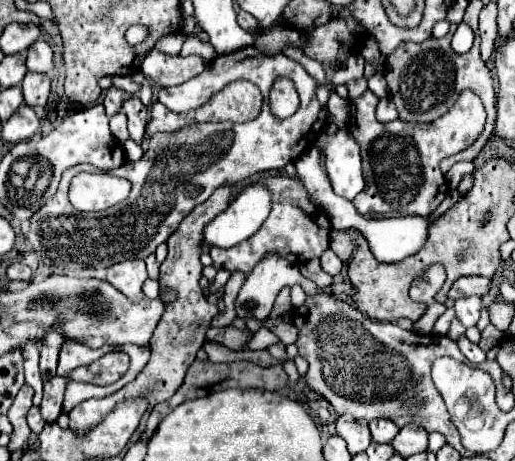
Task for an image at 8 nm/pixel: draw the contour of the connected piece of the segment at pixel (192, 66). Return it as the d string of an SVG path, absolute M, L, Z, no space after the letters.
M151 49L151 53L147 53L141 65L141 71L161 88L181 85L193 79L195 75L199 75L203 69L205 69L205 61L197 55L189 55L189 57L175 55L173 57L157 49Z

